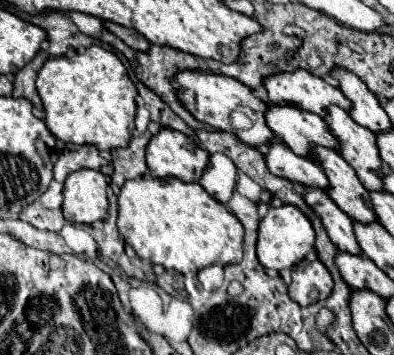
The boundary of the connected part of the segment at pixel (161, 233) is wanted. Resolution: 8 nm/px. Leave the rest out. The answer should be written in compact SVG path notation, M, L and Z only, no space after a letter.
M142 176L124 182L118 194L118 230L124 242L130 244L142 260L150 260L152 264L160 264L164 268L174 268L182 274L198 272L210 264L224 266L242 260L244 228L238 222L238 218L234 218L234 214L230 214L222 202L206 194L206 190L198 182L182 182L174 176Z

